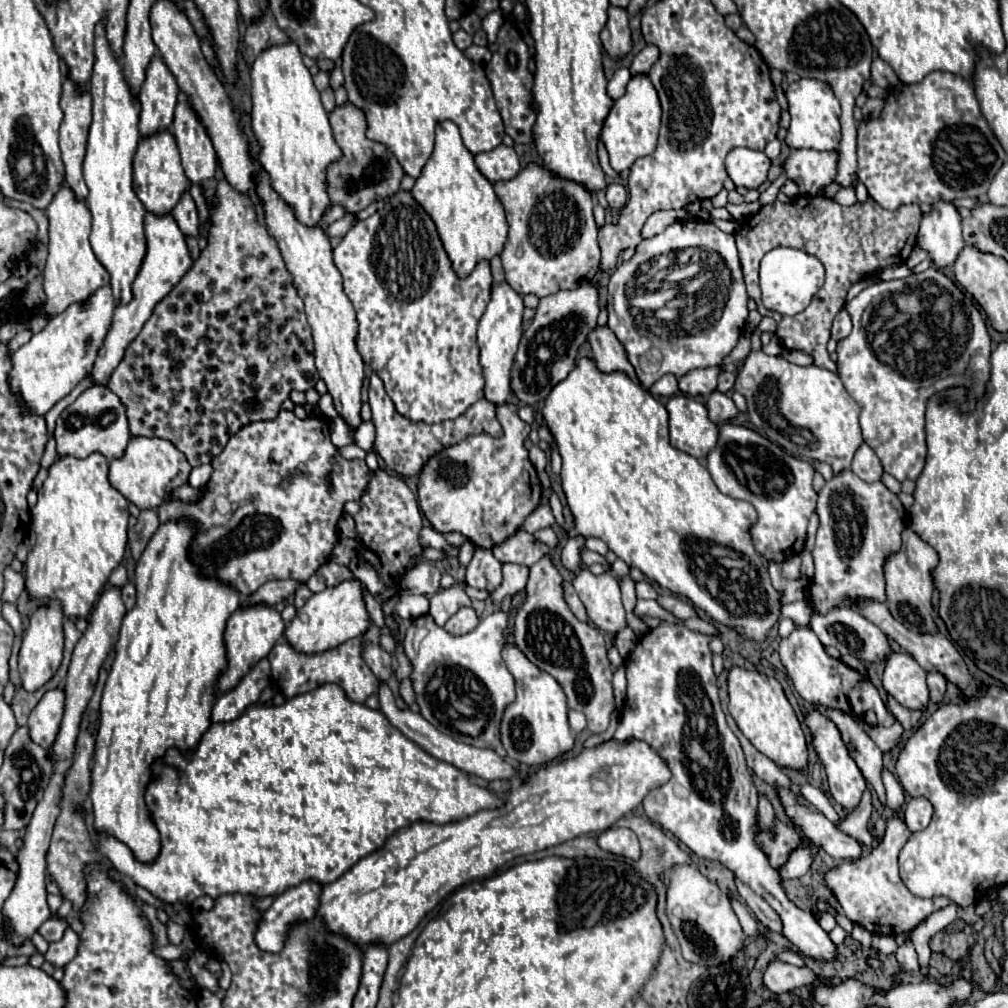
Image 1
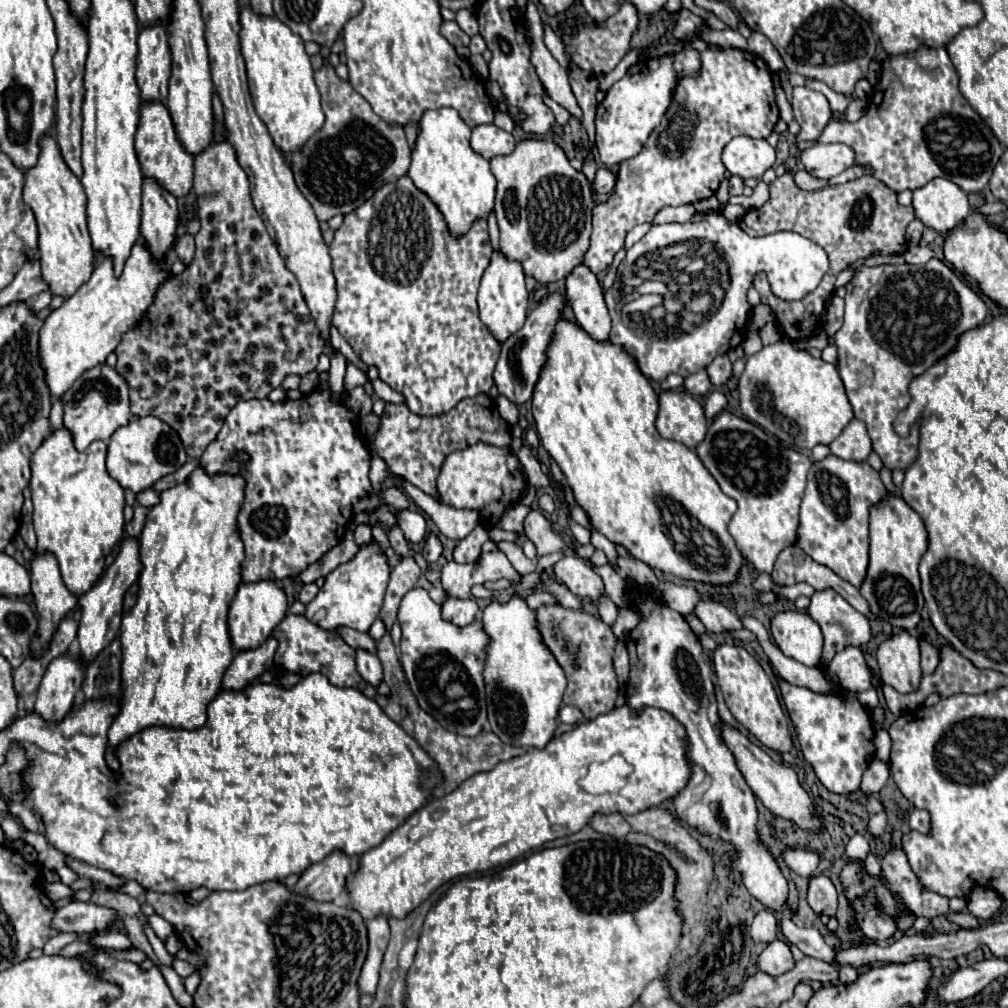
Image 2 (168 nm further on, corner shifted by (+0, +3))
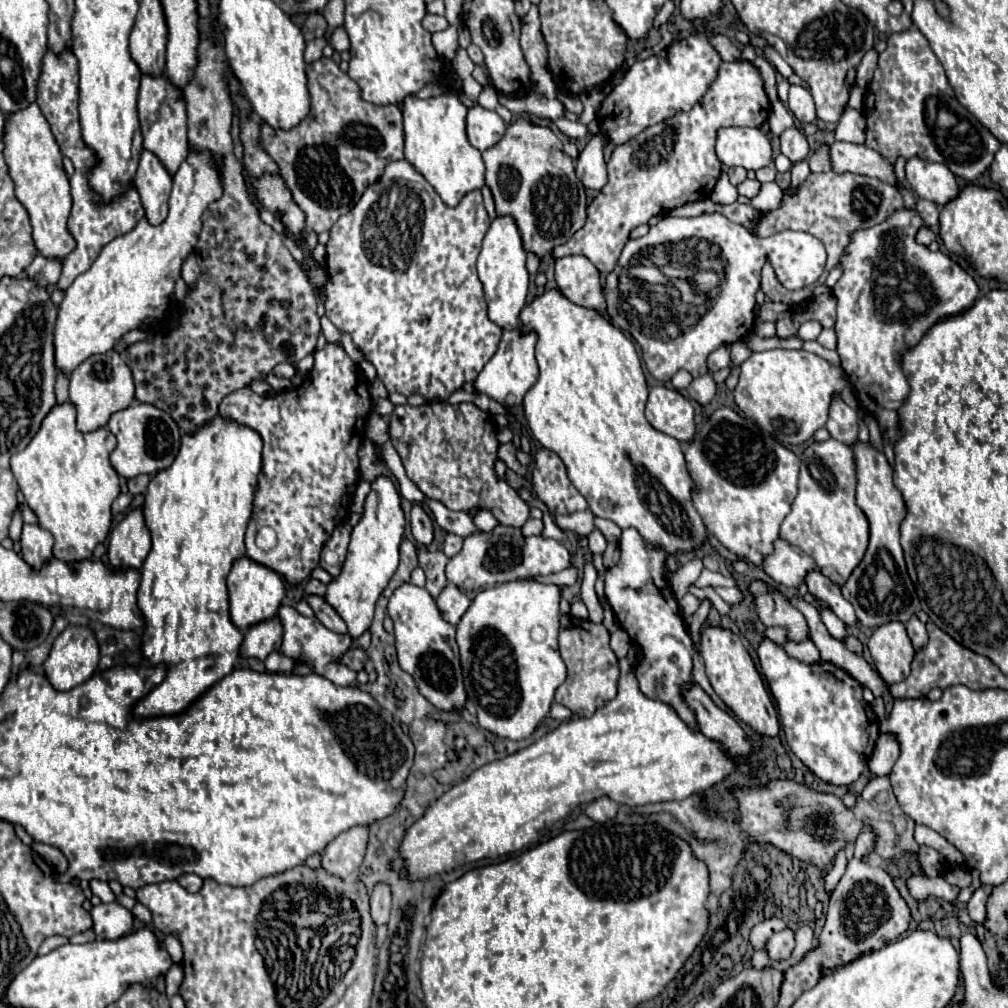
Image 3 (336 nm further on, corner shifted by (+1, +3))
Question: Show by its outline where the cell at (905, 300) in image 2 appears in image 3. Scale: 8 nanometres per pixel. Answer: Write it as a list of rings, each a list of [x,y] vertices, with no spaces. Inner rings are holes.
[[[901,208],[893,212],[889,220],[853,232],[839,262],[843,274],[837,280],[837,284],[831,288],[833,296],[837,298],[835,332],[837,332],[837,352],[841,356],[841,368],[847,372],[853,384],[859,404],[879,420],[883,434],[887,434],[891,442],[899,438],[897,410],[901,408],[903,400],[909,394],[907,378],[903,376],[899,366],[899,354],[915,346],[935,322],[967,310],[979,298],[979,288],[975,280],[951,256],[943,252],[931,252],[927,246],[915,242],[915,234],[923,226],[925,222],[921,220],[921,214],[917,210]]]

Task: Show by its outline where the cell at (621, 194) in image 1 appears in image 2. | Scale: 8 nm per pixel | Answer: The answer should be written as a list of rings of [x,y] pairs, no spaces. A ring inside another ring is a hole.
[[[600,168],[596,172],[594,188],[596,188],[598,194],[610,194],[614,190],[614,184],[616,184],[616,178],[614,178],[614,174],[608,168]]]

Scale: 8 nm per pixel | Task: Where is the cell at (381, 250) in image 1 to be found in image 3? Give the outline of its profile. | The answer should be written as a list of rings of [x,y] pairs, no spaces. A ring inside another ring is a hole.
[[[403,158],[389,162],[377,184],[371,184],[361,200],[331,226],[325,314],[339,330],[353,336],[353,342],[377,368],[377,376],[389,392],[445,400],[463,382],[473,382],[489,356],[497,352],[501,328],[487,318],[483,284],[475,268],[489,224],[481,190],[469,192],[457,208],[449,208],[431,184]]]

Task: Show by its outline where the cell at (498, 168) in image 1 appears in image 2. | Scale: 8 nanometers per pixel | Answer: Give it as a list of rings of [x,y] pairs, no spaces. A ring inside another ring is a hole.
[[[494,124],[476,126],[472,130],[470,144],[472,144],[472,150],[478,152],[486,160],[492,160],[494,156],[508,156],[516,148],[514,136],[504,132],[504,130],[500,130]]]

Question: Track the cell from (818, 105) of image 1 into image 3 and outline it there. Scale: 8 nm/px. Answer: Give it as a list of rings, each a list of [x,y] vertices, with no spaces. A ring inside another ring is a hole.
[[[791,86],[789,88],[789,102],[787,102],[787,106],[795,114],[795,118],[799,122],[803,122],[803,124],[809,124],[809,122],[817,120],[813,96],[803,86]]]

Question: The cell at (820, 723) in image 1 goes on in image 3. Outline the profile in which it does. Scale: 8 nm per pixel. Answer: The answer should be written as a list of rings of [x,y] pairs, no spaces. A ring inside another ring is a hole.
[[[769,638],[759,642],[757,656],[761,672],[777,702],[791,752],[825,782],[835,786],[849,786],[855,782],[867,766],[879,736],[879,720],[873,708],[863,700],[863,686],[833,664],[805,664],[789,656],[783,646]]]

